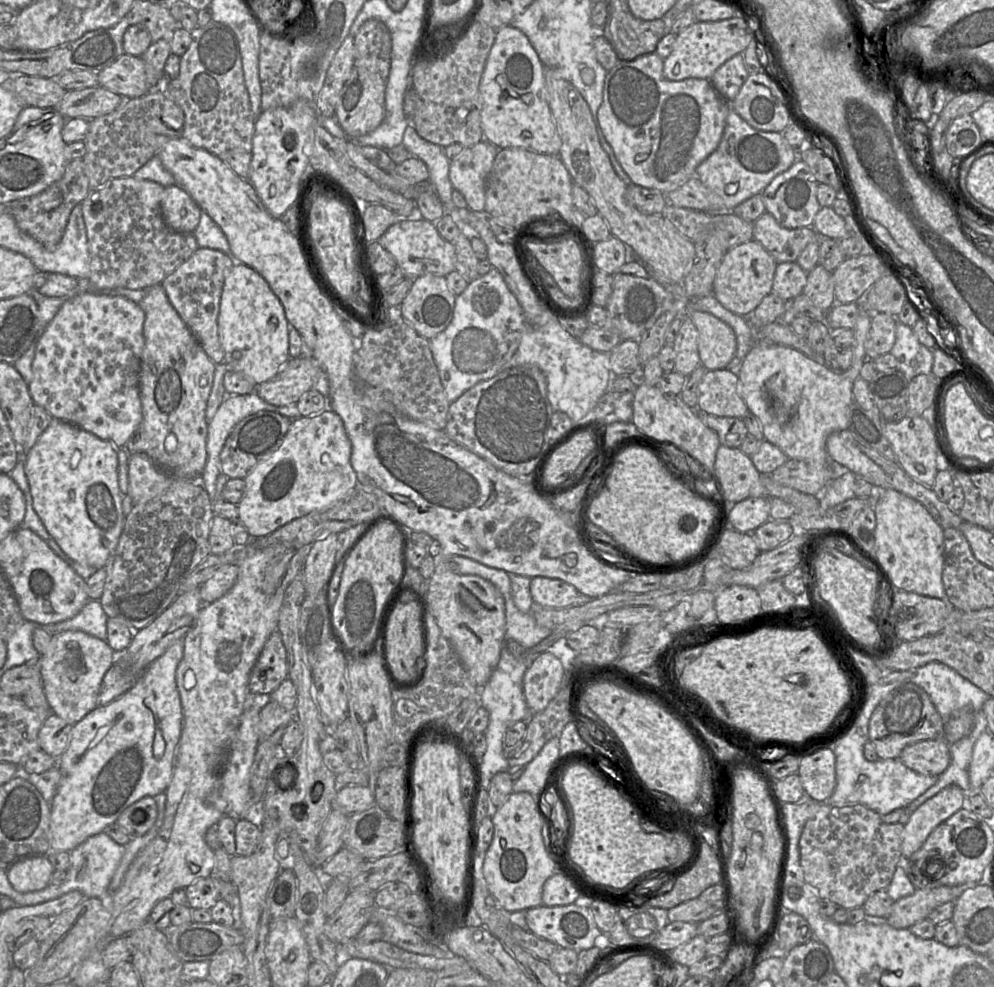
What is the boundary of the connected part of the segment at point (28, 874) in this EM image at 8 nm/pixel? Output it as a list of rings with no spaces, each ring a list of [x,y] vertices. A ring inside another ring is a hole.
[[[35,855],[16,860],[6,872],[14,890],[28,893],[47,887],[54,870],[46,855]]]

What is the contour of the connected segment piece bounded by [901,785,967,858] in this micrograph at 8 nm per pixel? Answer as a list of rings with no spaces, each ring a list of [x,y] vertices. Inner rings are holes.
[[[956,785],[947,786],[910,814],[902,832],[903,858],[919,850],[939,824],[965,806],[966,794]]]

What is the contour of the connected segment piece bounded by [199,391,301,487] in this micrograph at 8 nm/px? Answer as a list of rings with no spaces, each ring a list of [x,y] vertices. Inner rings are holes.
[[[255,391],[245,395],[227,395],[208,423],[207,462],[199,479],[201,485],[210,481],[210,487],[216,486],[221,473],[220,453],[226,439],[240,421],[260,411],[276,412],[291,420],[301,416],[296,403],[274,406],[261,399]]]

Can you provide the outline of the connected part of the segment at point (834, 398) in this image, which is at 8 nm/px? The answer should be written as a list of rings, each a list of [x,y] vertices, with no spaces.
[[[862,309],[853,328],[854,356],[850,368],[834,372],[824,363],[817,363],[800,351],[773,343],[754,343],[740,365],[738,378],[741,396],[751,412],[761,423],[763,440],[778,447],[788,459],[798,459],[811,465],[831,465],[826,451],[827,438],[834,432],[847,430],[850,424],[852,388],[859,378],[860,370],[866,359],[866,341],[871,326],[872,314]]]

